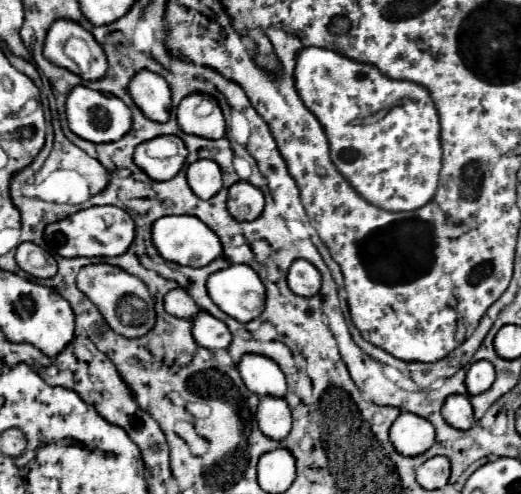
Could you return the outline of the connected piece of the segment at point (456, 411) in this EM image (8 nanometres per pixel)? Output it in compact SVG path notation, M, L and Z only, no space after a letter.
M449 395L443 403L441 415L445 417L445 421L455 427L455 429L469 429L475 419L473 419L473 407L469 403L467 395Z

